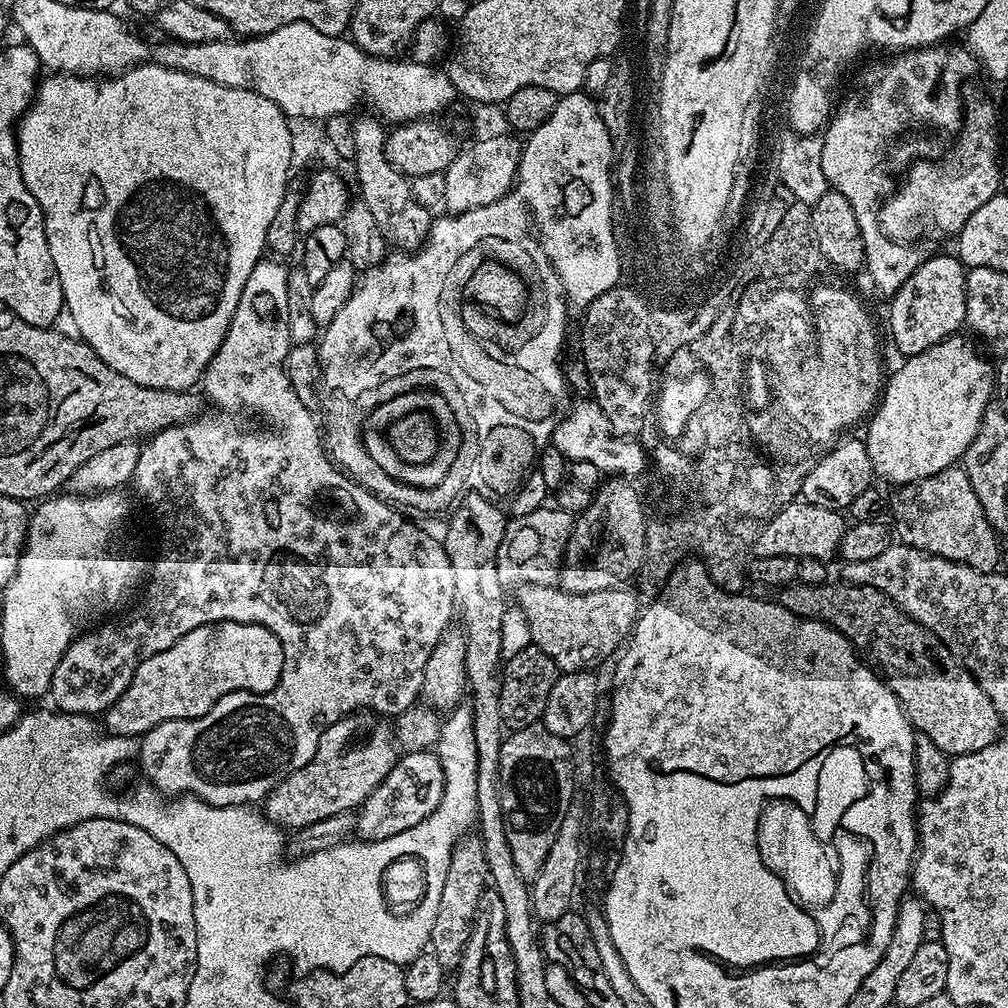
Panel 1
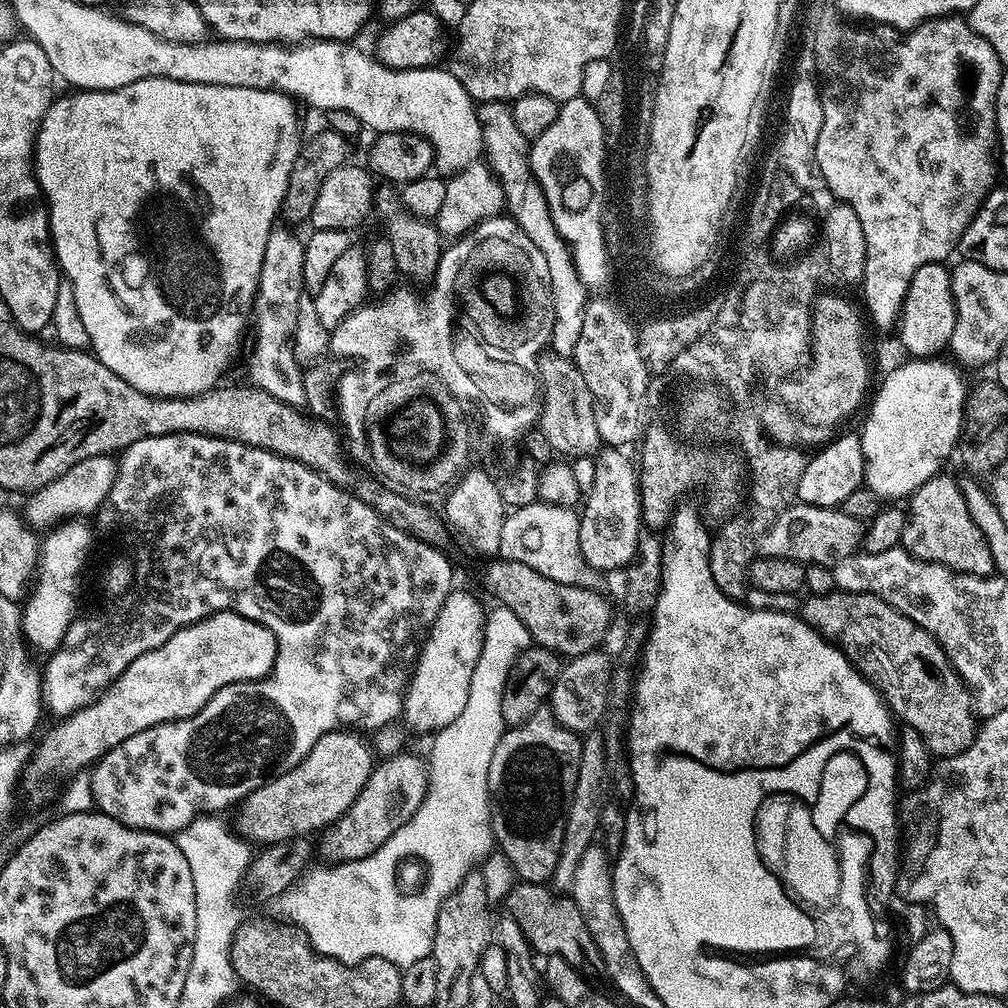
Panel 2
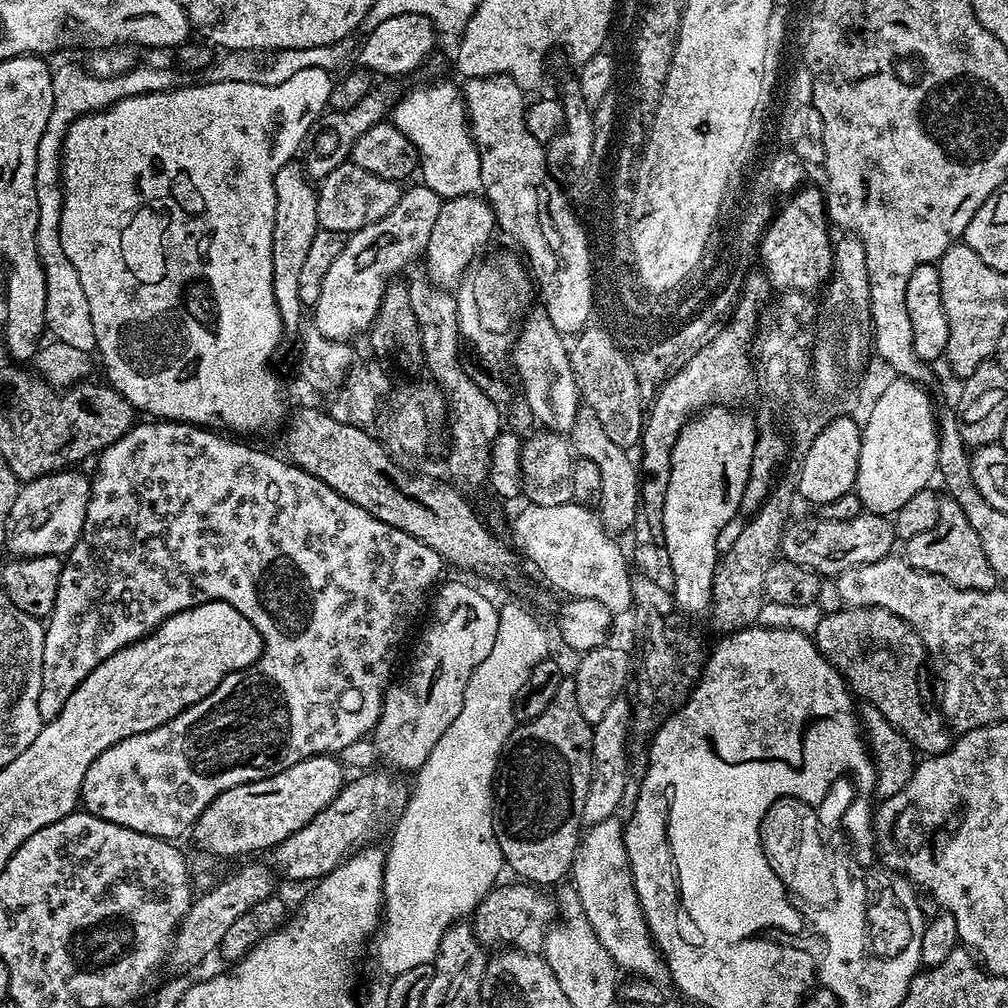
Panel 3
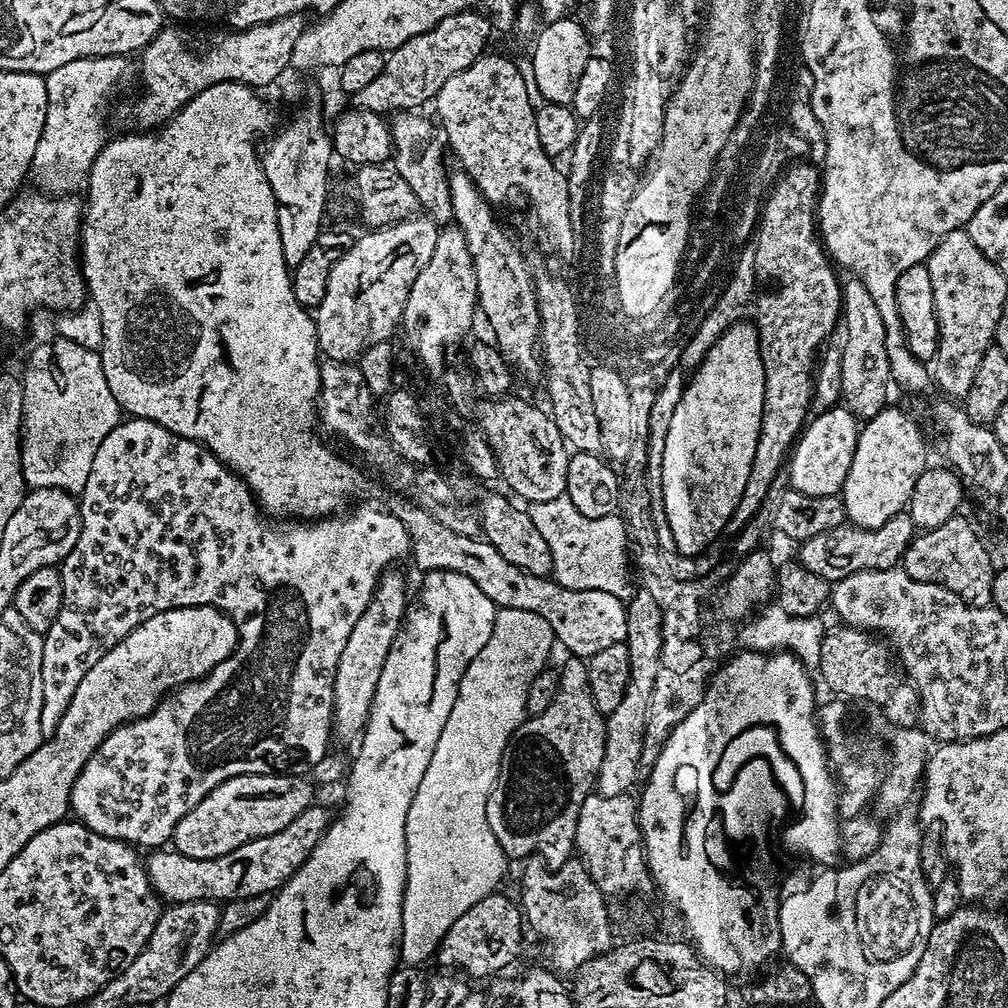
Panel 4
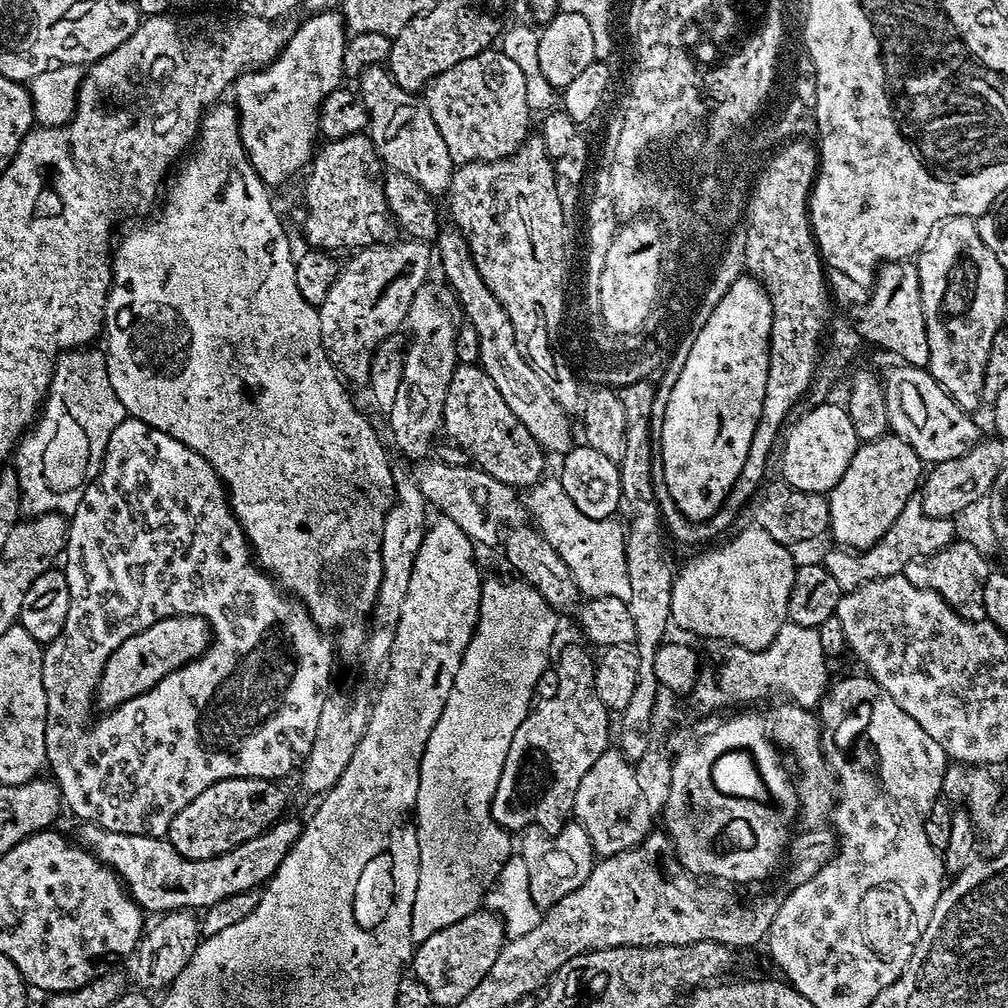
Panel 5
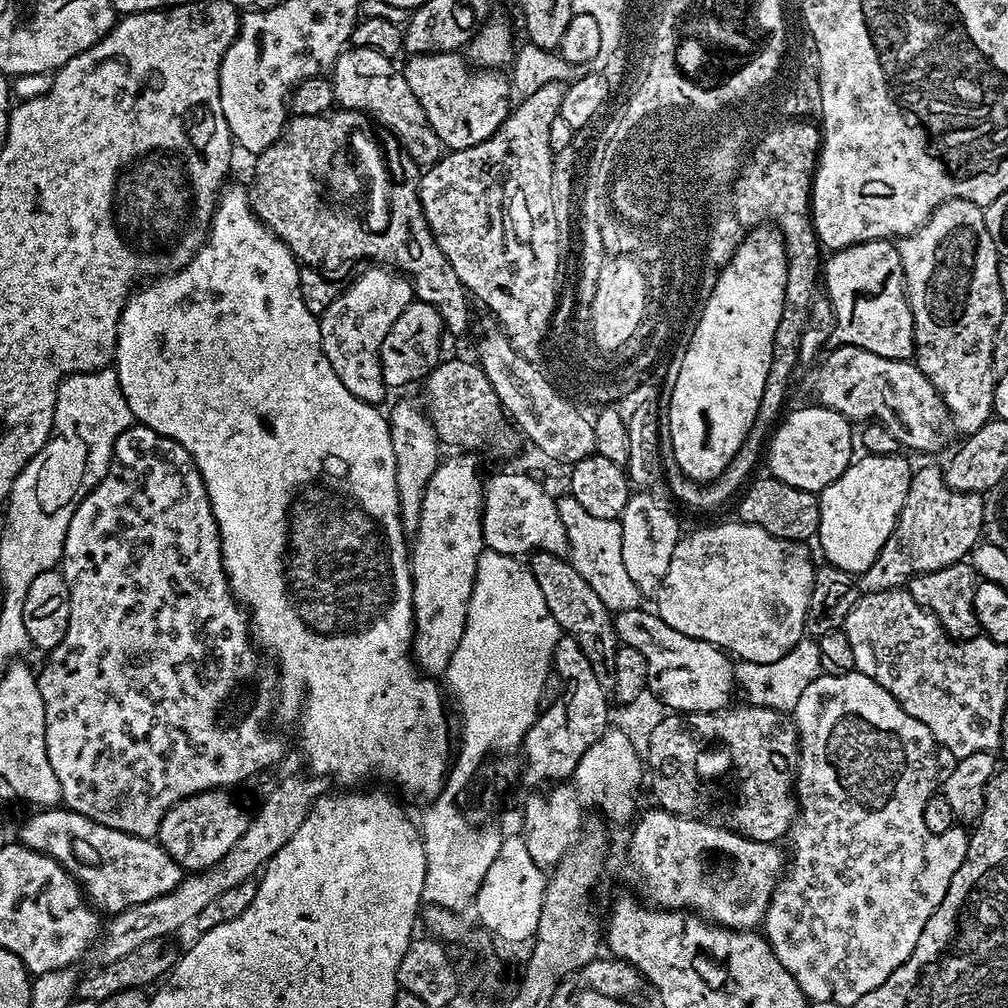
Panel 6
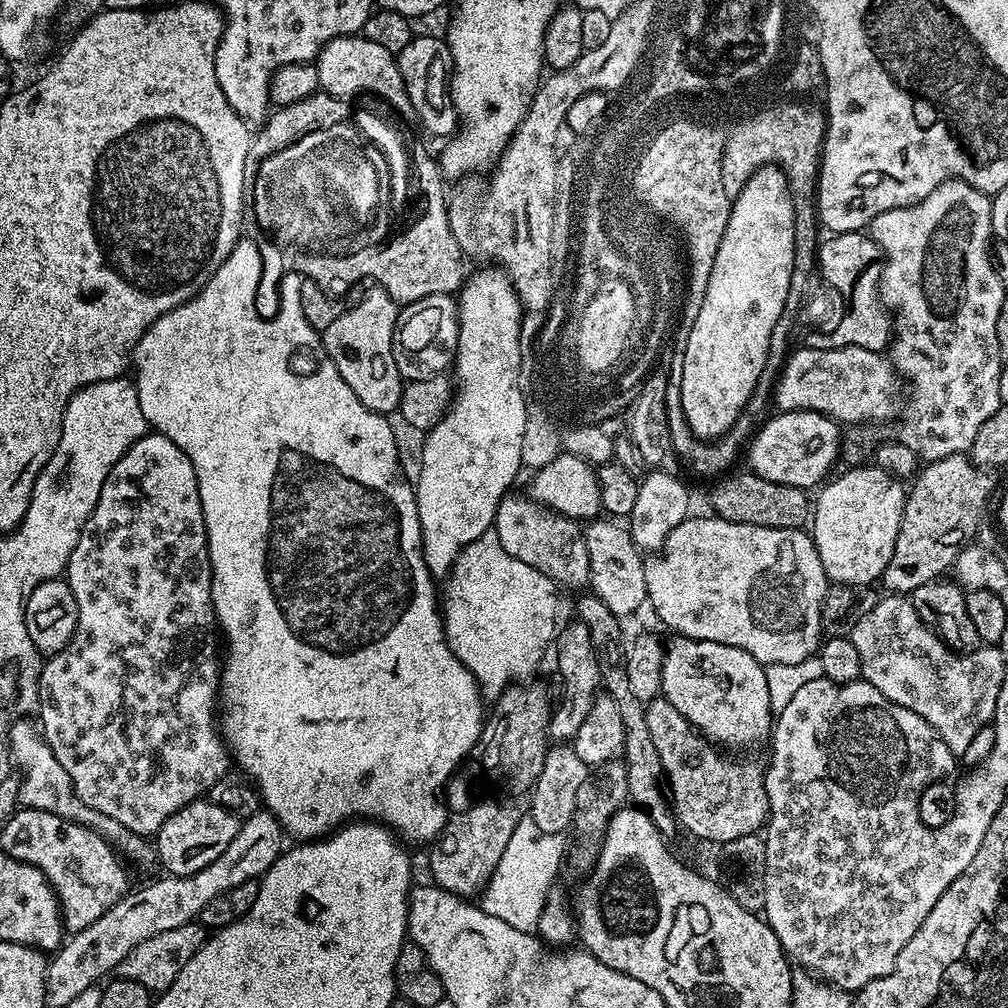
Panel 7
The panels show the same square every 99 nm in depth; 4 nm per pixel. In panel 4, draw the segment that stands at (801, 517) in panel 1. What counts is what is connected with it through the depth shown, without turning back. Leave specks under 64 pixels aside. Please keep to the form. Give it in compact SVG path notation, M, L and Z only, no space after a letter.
M907 511L894 514L890 522L877 528L858 528L855 524L847 522L834 530L814 534L814 538L803 541L799 545L798 562L806 566L806 570L814 570L814 574L830 582L841 580L850 574L858 574L862 570L895 568L903 561L904 551L911 544L913 535L914 525Z

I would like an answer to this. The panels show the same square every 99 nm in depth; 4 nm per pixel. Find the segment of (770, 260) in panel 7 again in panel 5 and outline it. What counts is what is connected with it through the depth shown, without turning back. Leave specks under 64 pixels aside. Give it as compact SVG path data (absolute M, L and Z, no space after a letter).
M743 274L730 286L726 294L722 295L721 301L714 307L710 318L702 326L696 337L688 344L690 354L687 355L686 366L670 393L670 402L667 403L665 418L662 425L661 460L665 468L665 484L669 488L670 496L681 514L691 522L703 522L711 518L722 506L727 498L729 490L735 486L738 474L742 474L742 466L746 466L746 454L750 454L750 442L754 438L754 430L758 426L758 418L762 414L762 398L766 394L766 382L768 381L768 339L772 333L772 307L768 291L764 285L751 274Z

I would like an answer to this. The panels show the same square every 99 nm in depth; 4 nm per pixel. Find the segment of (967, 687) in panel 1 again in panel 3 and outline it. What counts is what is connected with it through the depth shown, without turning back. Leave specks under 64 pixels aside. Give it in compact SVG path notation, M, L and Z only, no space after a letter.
M844 606L838 610L837 613L826 613L821 615L820 621L818 622L818 626L814 633L814 639L816 641L816 648L840 672L844 681L848 684L849 689L851 689L851 691L855 693L855 695L859 697L863 703L873 704L876 706L878 710L882 712L882 717L886 718L886 721L890 722L891 726L900 731L902 735L910 741L912 747L915 748L917 753L923 754L925 757L937 756L938 754L945 752L947 748L952 747L954 736L953 733L946 727L944 713L940 711L935 699L931 700L930 697L924 696L924 691L928 688L928 676L924 673L924 660L926 664L924 644L920 641L920 635L914 631L914 629L911 628L905 620L898 618L898 614L890 614L890 610L886 610L885 608L849 608Z

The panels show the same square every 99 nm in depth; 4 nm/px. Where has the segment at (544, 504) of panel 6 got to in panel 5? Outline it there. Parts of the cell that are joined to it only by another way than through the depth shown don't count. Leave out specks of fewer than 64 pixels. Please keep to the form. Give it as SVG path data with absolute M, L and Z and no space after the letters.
M425 458L419 461L416 485L422 490L425 501L437 508L441 517L458 522L458 526L477 545L492 544L501 539L509 526L523 521L526 508L518 497L517 489L500 482L478 467L464 464L443 464L440 460Z

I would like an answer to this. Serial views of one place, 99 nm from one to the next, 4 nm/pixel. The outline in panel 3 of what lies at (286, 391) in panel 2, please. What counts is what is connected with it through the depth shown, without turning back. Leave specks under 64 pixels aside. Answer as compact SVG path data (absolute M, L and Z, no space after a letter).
M290 162L278 170L274 178L276 209L274 210L274 230L272 231L272 273L274 274L274 298L278 302L280 317L285 329L299 329L302 305L298 298L300 267L304 265L310 242L320 228L318 222L318 202L313 181L304 174L299 163Z

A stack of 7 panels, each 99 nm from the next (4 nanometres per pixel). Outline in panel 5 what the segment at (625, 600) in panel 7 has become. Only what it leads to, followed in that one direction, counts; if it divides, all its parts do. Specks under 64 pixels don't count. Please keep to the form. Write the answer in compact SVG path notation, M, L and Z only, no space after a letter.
M545 475L537 484L533 484L526 492L526 508L533 516L535 527L540 529L540 533L558 550L562 557L562 562L570 566L570 574L574 574L574 582L578 586L581 594L588 598L618 598L628 600L630 598L630 574L626 570L626 528L623 523L619 524L619 519L609 518L599 520L598 518L586 518L574 502L570 502L570 494L562 490L562 482L555 475Z

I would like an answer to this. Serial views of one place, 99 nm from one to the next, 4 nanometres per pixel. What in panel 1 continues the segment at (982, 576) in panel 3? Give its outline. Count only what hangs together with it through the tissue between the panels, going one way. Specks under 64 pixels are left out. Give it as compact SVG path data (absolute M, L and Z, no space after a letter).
M953 466L912 484L899 485L895 492L896 496L891 497L890 516L896 519L894 532L900 535L897 536L899 543L965 564L979 572L994 572L1001 567L1001 537L990 526L963 467Z

